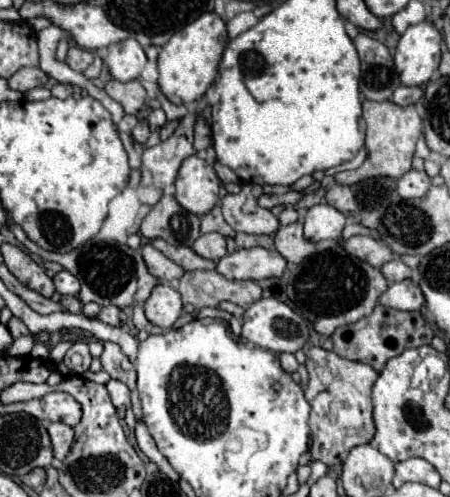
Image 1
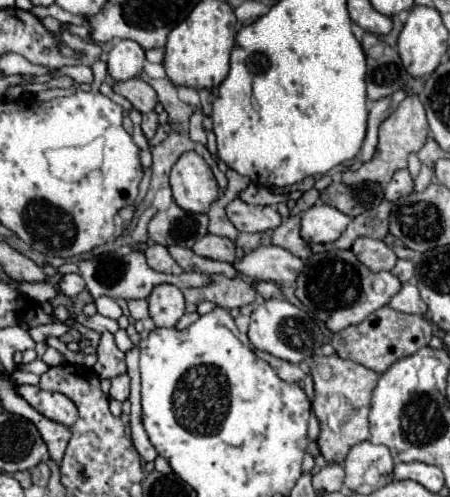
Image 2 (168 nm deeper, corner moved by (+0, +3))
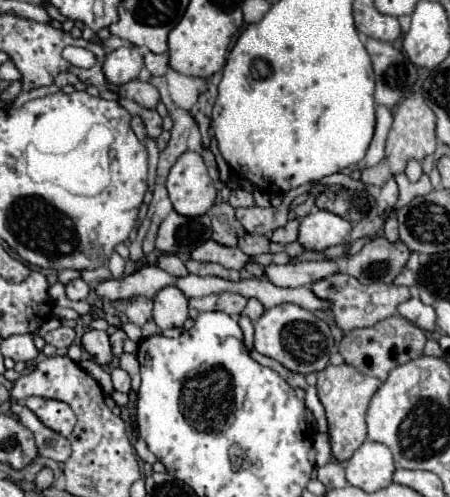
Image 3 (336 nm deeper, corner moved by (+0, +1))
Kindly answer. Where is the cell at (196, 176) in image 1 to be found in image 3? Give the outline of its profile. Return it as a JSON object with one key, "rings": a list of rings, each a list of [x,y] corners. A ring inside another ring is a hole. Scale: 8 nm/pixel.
{"rings":[[[197,152],[179,156],[167,178],[169,198],[173,208],[185,216],[203,216],[213,204],[217,190],[207,174],[203,158]]]}

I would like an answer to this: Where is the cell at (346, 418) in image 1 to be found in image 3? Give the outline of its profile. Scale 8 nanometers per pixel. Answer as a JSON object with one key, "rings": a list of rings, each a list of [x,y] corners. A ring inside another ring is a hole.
{"rings":[[[329,364],[325,370],[317,372],[317,392],[319,400],[327,412],[329,420],[329,440],[331,440],[331,452],[337,462],[347,462],[351,454],[367,440],[367,424],[365,424],[365,412],[367,406],[377,392],[381,380],[373,376],[361,374],[355,366],[341,364],[333,366]]]}

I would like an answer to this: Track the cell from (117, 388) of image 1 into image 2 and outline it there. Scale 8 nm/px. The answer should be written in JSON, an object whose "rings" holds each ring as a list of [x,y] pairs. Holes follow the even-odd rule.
{"rings":[[[127,374],[125,376],[115,376],[111,380],[111,392],[109,392],[109,396],[115,398],[115,400],[119,400],[119,402],[123,402],[123,400],[129,398],[129,376]]]}

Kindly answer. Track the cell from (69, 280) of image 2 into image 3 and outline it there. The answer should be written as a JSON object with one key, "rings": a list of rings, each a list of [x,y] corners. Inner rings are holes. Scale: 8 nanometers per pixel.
{"rings":[[[81,278],[65,284],[65,288],[67,288],[67,296],[69,296],[71,300],[83,300],[83,298],[87,298],[87,294],[89,294],[89,286],[87,286]]]}

